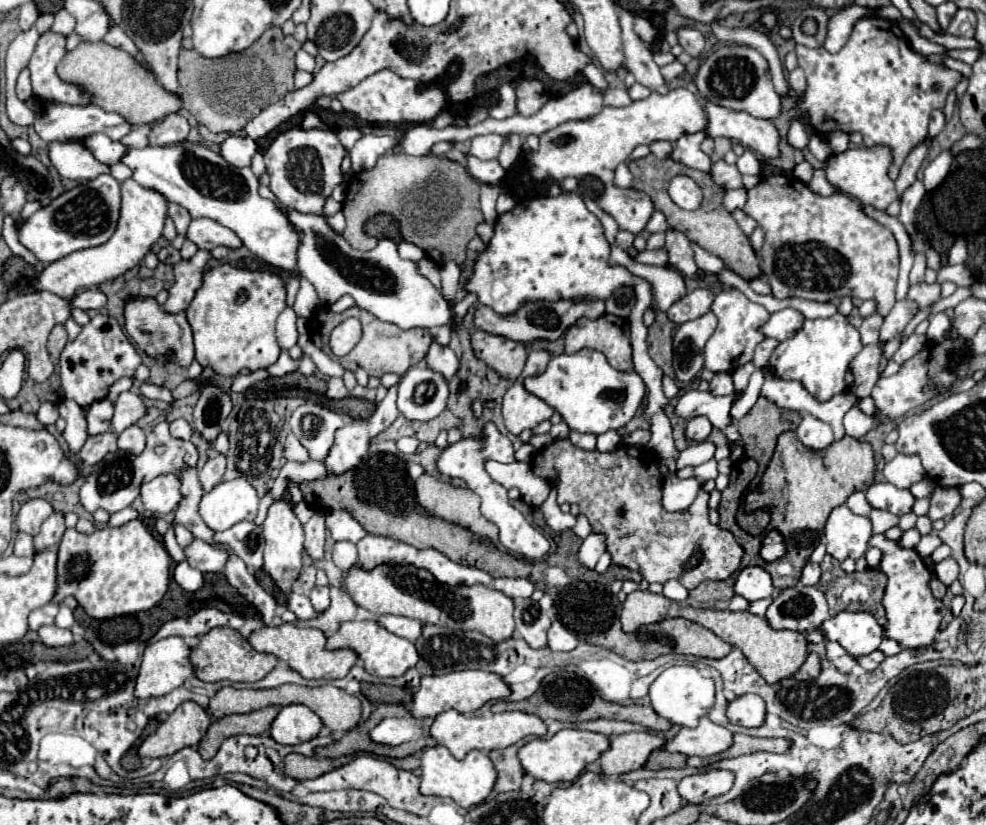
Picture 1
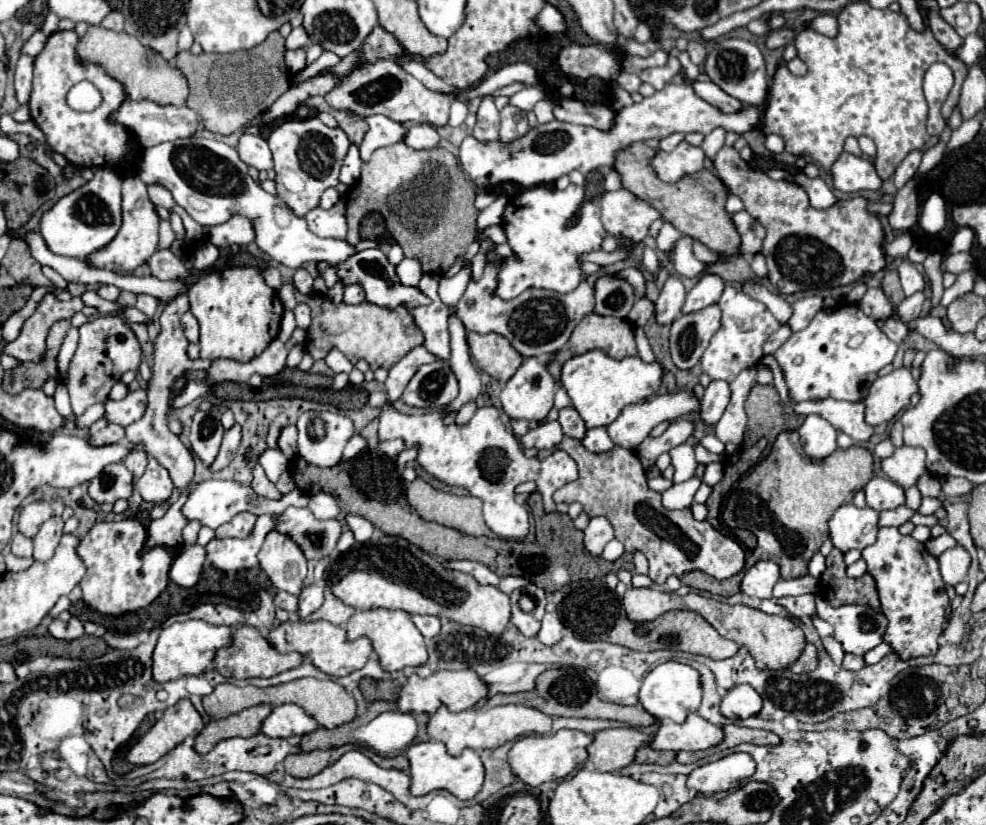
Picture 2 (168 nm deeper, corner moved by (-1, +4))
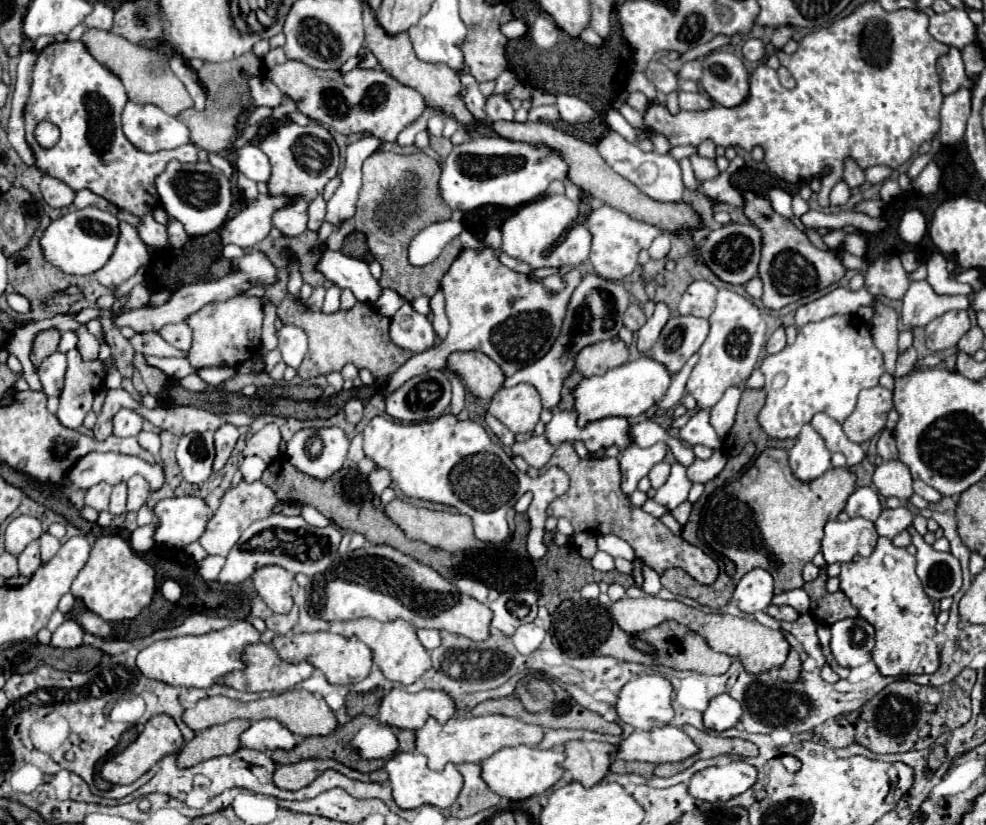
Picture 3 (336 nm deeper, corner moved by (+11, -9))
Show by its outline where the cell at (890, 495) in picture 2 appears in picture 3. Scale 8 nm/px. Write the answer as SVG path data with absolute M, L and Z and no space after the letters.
M860 487L856 489L846 503L846 513L850 517L864 517L868 521L876 521L882 513L882 505L878 499L878 493L872 487Z

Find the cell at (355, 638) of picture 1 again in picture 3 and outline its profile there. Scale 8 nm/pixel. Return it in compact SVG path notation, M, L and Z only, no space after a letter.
M366 617L364 619L354 619L354 621L346 621L342 635L346 639L358 637L362 643L366 643L368 649L372 651L372 659L380 667L382 675L386 679L390 679L390 681L400 683L400 685L414 683L426 669L432 667L430 653L416 639L416 627L412 627L404 619L386 621L386 623L382 623L378 619L366 619Z

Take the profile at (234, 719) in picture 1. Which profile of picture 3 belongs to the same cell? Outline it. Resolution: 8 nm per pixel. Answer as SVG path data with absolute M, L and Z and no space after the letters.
M234 719L224 725L208 727L188 743L184 743L182 751L178 753L178 767L194 767L206 759L218 755L232 755L240 747L240 735L250 727L246 719Z

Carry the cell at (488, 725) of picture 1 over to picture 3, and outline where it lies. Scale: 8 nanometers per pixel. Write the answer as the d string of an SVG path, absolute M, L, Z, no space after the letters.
M484 715L484 717L452 717L448 723L440 725L436 719L428 719L422 729L416 731L416 746L412 751L420 751L428 757L428 767L442 771L446 763L480 763L504 747L516 745L538 745L544 737L544 729L538 725L528 725L520 719L506 715Z

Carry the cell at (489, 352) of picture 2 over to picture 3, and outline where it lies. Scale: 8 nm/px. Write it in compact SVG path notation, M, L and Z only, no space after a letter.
M480 351L452 353L448 357L448 369L456 371L464 385L480 399L492 399L506 381L502 369Z

